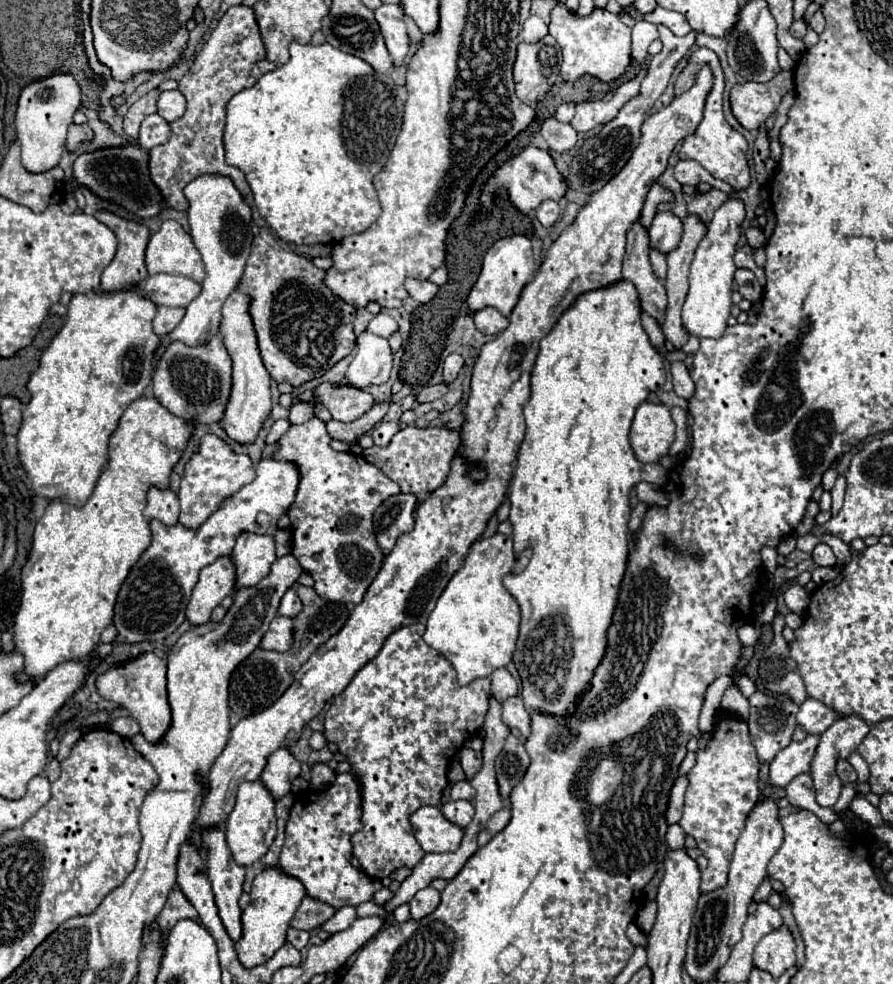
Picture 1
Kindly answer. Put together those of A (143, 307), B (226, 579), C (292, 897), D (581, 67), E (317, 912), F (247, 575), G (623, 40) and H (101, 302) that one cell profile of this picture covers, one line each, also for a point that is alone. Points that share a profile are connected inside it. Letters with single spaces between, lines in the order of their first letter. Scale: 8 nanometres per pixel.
A H
B
C
D G
E
F

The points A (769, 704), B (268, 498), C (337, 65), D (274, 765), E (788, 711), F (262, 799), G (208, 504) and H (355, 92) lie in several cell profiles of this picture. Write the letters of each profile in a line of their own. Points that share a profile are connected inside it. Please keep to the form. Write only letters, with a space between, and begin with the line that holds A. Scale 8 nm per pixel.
A E
B
C H
D
F
G

